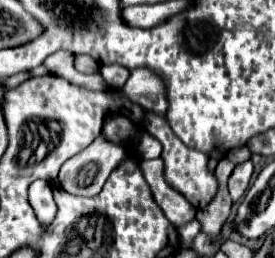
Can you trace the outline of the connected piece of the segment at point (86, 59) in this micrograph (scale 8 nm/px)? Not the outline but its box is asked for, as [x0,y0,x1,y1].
[76,56,96,74]

